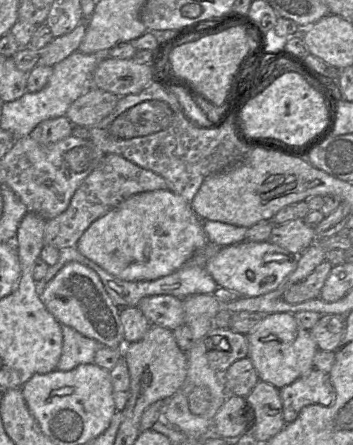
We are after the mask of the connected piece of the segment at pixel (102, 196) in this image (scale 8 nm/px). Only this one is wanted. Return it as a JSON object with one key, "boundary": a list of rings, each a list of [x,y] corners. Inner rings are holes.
{"boundary":[[[105,154],[99,165],[77,188],[67,209],[58,216],[46,220],[44,245],[58,249],[75,247],[81,235],[96,219],[132,195],[155,190],[169,190],[169,185],[163,177],[139,167],[118,154]]]}

